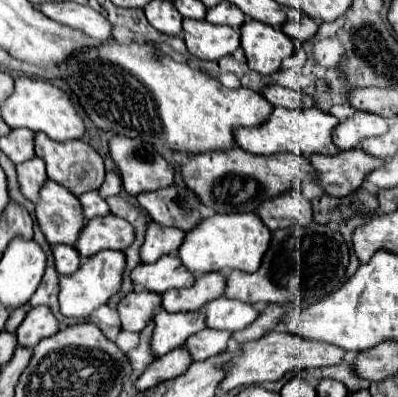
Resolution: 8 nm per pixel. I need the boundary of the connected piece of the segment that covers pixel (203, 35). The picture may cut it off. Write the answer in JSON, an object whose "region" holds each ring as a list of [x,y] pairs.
{"region":[[[184,19],[184,41],[188,51],[198,59],[220,59],[240,47],[240,33],[226,25]]]}

